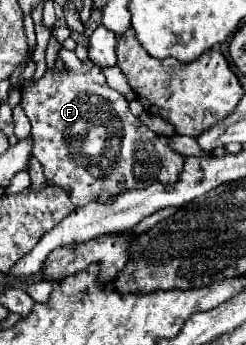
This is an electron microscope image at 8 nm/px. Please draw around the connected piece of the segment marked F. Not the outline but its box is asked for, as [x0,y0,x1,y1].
[20,47,184,207]

